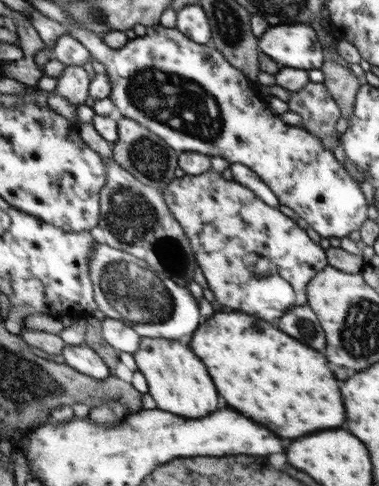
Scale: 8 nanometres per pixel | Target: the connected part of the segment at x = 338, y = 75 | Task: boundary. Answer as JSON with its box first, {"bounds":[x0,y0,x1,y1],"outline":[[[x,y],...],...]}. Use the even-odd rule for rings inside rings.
{"bounds":[320,59,361,118],"outline":[[[329,59],[323,61],[320,70],[323,73],[322,84],[337,104],[340,117],[348,118],[353,111],[354,99],[361,81],[350,69],[341,67]]]}

